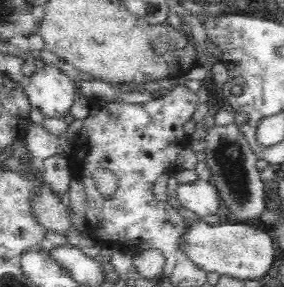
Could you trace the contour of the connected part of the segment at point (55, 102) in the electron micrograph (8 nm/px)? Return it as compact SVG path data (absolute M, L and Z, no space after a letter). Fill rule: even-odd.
M51 65L35 70L33 75L27 78L25 94L32 108L40 111L44 118L57 118L57 120L65 120L77 98L74 82L61 69Z

